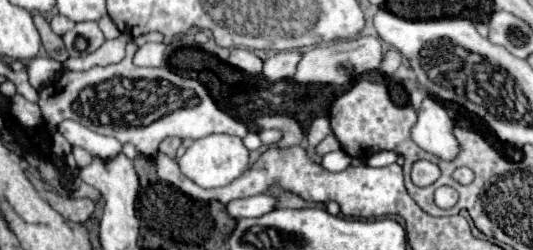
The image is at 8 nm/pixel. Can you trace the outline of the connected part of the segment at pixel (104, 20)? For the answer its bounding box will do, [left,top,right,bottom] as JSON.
[98,16,120,38]

